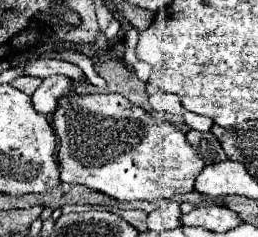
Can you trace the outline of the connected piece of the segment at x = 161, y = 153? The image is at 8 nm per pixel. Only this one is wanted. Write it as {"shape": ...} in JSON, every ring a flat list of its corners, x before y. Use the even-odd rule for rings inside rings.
{"shape":[[64,94,52,114,52,128,60,138,58,162,62,166,62,182,82,184,90,190,108,194,116,200,170,200,178,194,194,190,194,180,202,172,204,162,188,144,186,134,162,116,152,116,128,102,120,94]]}

